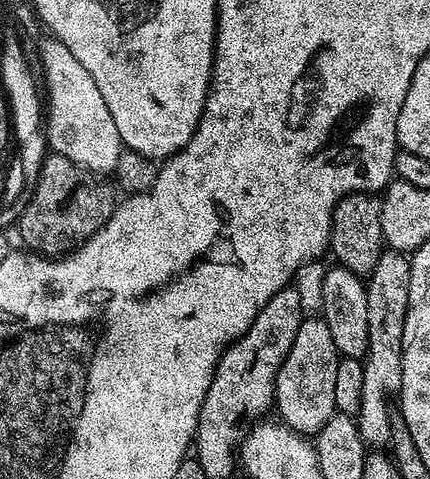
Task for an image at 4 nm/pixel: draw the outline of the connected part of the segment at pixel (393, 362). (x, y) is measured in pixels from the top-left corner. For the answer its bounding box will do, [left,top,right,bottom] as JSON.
[357,248,411,447]

